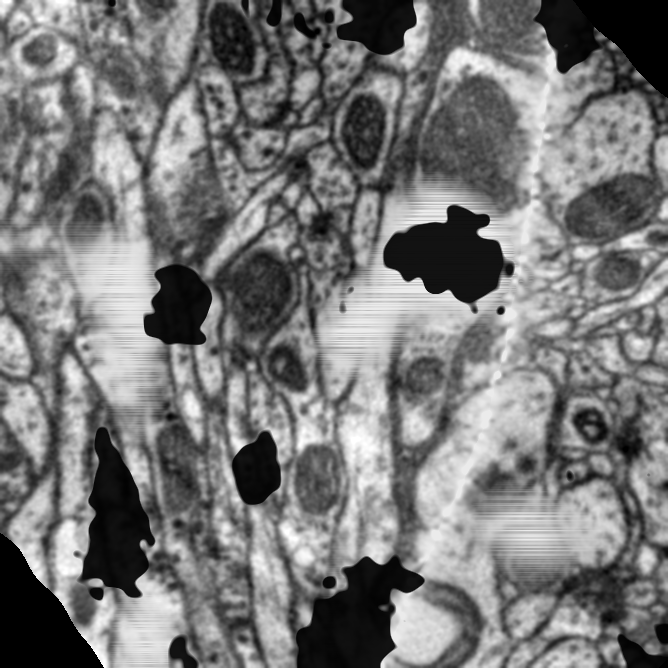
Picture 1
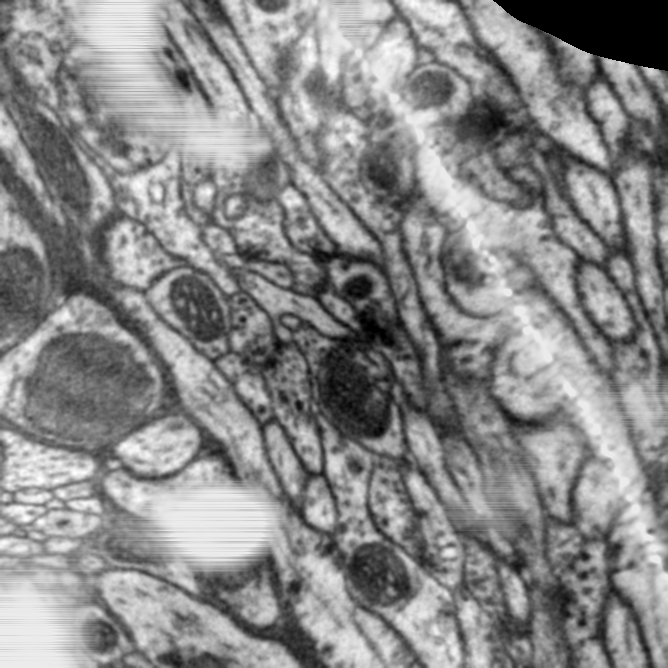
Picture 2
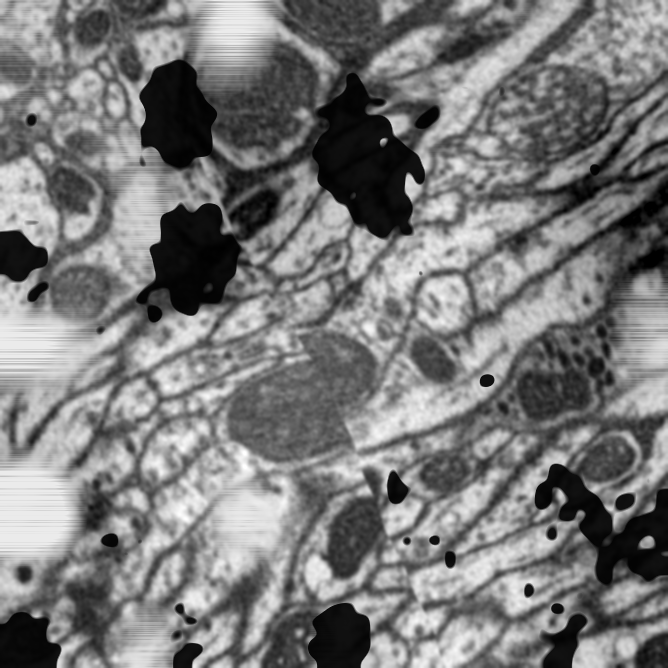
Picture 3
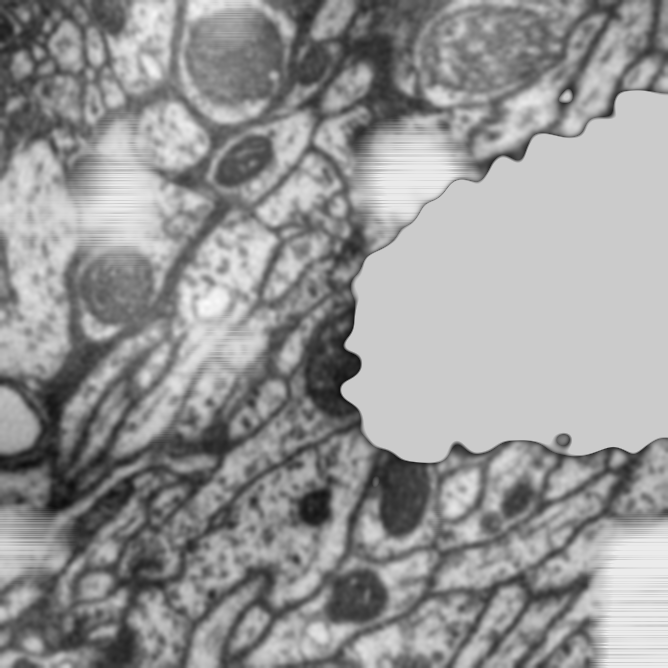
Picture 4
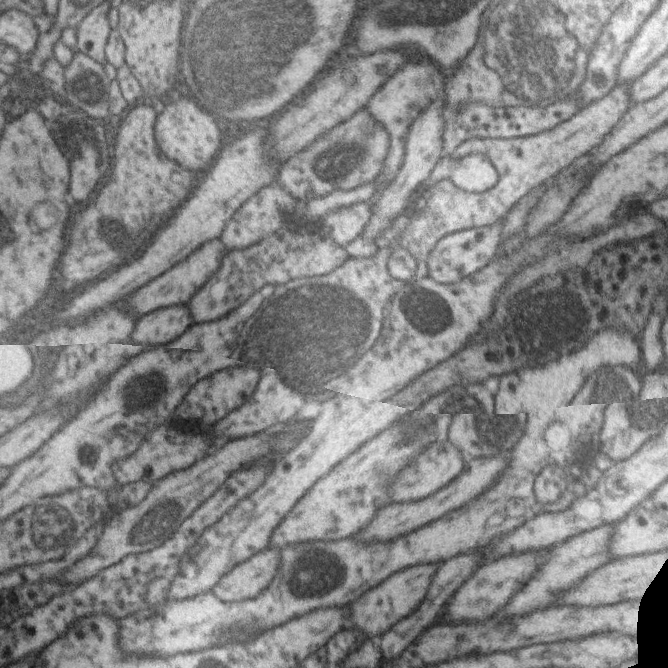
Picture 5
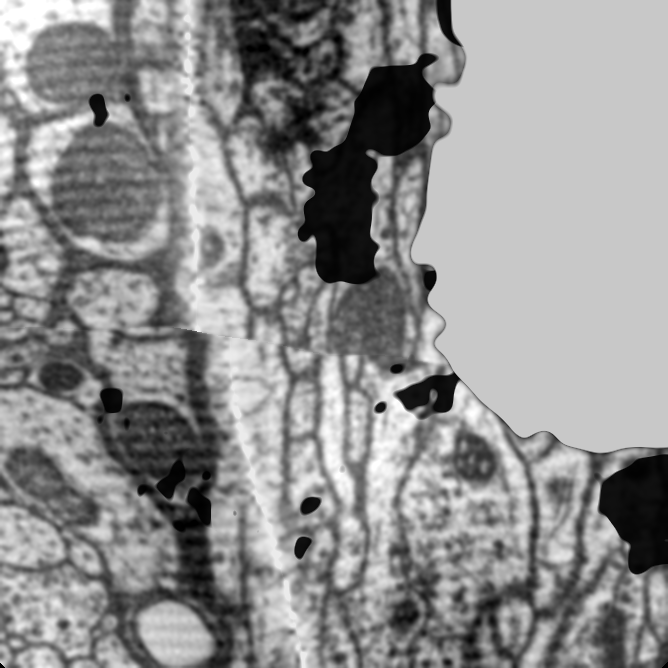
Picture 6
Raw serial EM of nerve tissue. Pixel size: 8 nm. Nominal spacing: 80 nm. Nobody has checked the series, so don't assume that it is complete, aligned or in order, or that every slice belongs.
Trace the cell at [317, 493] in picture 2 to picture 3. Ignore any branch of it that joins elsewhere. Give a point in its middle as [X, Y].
[135, 400]

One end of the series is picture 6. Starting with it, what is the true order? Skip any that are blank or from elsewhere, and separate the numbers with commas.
6, 4, 3, 5, 2, 1

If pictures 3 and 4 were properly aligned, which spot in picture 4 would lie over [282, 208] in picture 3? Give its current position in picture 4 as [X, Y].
[268, 160]

